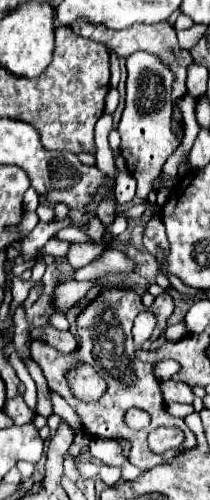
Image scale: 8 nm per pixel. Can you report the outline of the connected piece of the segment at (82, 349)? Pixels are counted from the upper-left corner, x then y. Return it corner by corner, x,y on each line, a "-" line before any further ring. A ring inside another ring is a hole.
115,286
115,288
101,288
99,296
95,300
91,300
81,314
77,316
77,334
79,334
79,346
77,350
63,354
59,350
49,348
45,342
41,340
33,340
31,344
31,356
33,360
41,366
43,376
47,378
47,384
53,392
61,394
71,408
77,412
77,416
81,418
81,424
85,428
87,434
97,436
97,438
117,438
117,440
129,440
131,442
131,454
129,454
129,462
141,470
149,470
155,468
157,464
165,464
167,460
175,458
175,456
157,456
149,450
147,446
147,430
131,430
125,426
123,416
129,408
141,408
145,412
151,414
151,426
149,428
157,428
157,426
179,426
179,428
187,428
185,422
181,418
173,418
169,412
165,412
165,402
159,390
159,380
153,374
153,364
143,364
139,358
135,358
133,354
133,338
131,338
131,328
133,328
133,320
139,312
143,310
153,310
153,314
157,316
157,326
153,336
143,344
143,348
149,348
153,340
157,340
165,328
167,328
167,320
175,310
173,298
169,294
165,296
157,296
151,304
151,308
145,308
145,304
141,302
141,296
127,286
-
75,362
87,362
91,364
105,380
107,380
107,394
97,400
97,402
81,402
77,400
71,390
67,388
65,382
65,372
69,370
69,366
73,366

